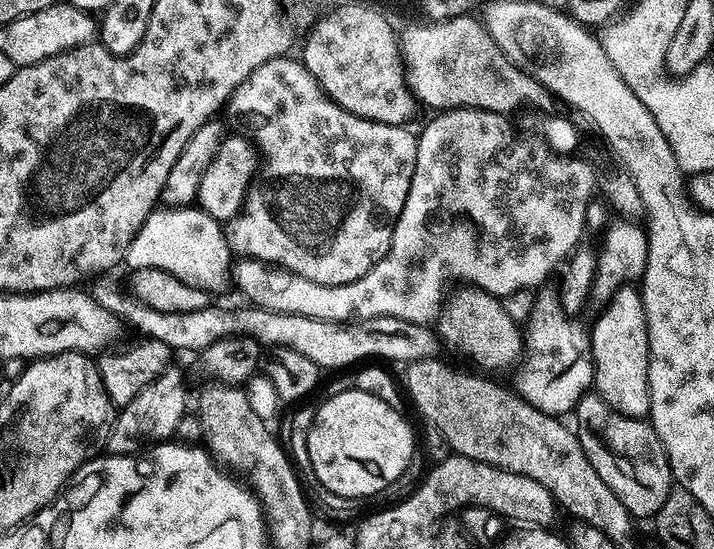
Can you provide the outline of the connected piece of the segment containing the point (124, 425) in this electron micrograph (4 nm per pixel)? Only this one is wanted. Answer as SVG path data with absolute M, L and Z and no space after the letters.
M170 366L170 374L163 372L154 378L146 390L138 390L138 394L134 394L134 398L130 398L130 402L115 413L108 435L107 451L114 456L135 456L157 442L171 441L175 437L179 420L185 416L184 403L187 400L188 392L184 389L181 369Z

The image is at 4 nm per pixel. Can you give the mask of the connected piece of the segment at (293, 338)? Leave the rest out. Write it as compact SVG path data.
M100 284L94 289L94 297L97 302L106 307L119 317L127 325L133 324L141 333L141 337L166 342L173 350L180 348L184 352L193 352L199 354L204 349L209 348L214 342L228 337L244 336L256 340L261 346L268 348L289 348L298 350L298 354L303 354L305 358L310 358L321 370L328 368L348 368L351 364L359 365L369 358L379 358L384 360L404 360L411 362L413 360L427 360L435 357L436 342L438 336L429 325L415 324L414 322L403 321L402 318L390 316L370 317L368 319L357 319L355 322L343 322L319 320L316 317L299 316L296 313L271 312L270 309L245 306L246 308L215 308L209 306L200 310L192 310L190 313L162 313L159 310L151 309L150 306L136 299L135 296L127 294L125 291L120 292L112 284Z

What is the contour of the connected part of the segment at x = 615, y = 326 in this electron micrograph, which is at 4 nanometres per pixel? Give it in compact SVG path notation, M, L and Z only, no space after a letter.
M625 286L612 296L611 300L603 305L604 313L596 320L596 325L591 325L590 335L592 337L592 370L594 373L594 388L640 388L640 380L648 380L648 323L644 313L644 297L635 287Z

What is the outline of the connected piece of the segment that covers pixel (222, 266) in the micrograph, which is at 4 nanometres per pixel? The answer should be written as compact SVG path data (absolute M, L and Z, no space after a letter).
M198 206L190 208L156 208L147 216L146 222L136 232L134 239L125 252L125 265L129 269L154 267L176 276L178 280L215 296L230 284L230 273L234 268L234 253L228 247L228 237L221 223L210 218Z

